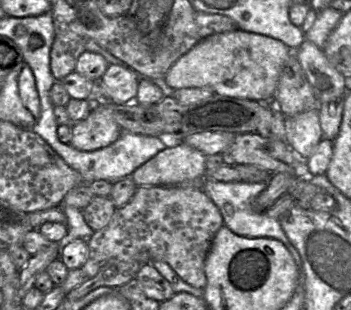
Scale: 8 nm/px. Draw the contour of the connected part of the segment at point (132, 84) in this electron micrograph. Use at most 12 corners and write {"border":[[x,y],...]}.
{"border":[[110,64],[100,79],[113,103],[135,101],[140,75]]}

